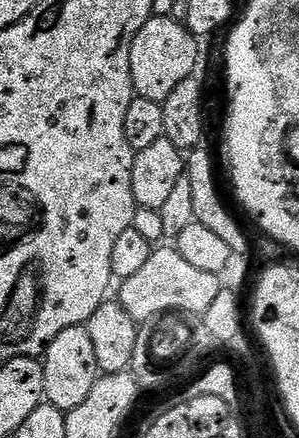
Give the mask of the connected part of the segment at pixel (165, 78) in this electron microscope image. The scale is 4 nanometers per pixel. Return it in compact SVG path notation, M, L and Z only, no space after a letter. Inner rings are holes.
M170 16L149 18L147 24L139 28L131 44L131 80L134 95L164 104L177 85L193 77L199 57L197 46L198 39L193 37L184 22L177 22Z

